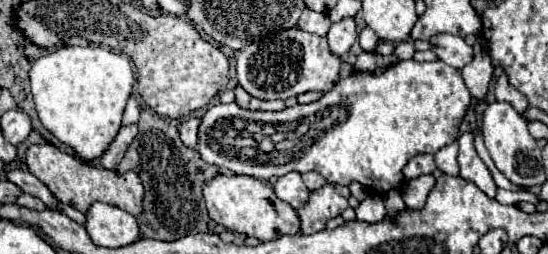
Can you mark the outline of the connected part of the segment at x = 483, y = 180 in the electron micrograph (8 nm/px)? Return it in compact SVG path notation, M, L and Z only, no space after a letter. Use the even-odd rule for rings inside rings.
M462 134L458 138L458 144L460 144L460 154L458 154L460 176L464 180L470 180L472 184L476 184L486 196L494 198L496 196L496 184L494 184L488 168L484 166L484 162L478 158L478 154L474 150L472 134Z

